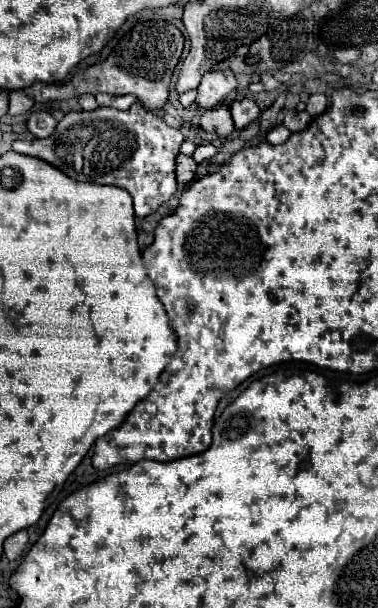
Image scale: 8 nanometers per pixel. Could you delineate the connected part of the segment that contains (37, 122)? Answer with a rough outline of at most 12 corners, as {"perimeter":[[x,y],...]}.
{"perimeter":[[47,111],[29,113],[27,129],[49,137],[57,121]]}

